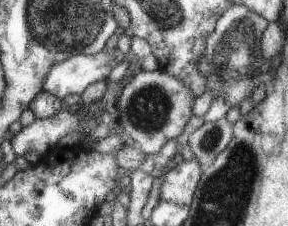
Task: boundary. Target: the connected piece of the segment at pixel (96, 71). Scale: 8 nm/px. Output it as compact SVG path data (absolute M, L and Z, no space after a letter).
M110 47L94 55L77 54L61 63L54 63L45 76L41 90L58 98L70 94L81 96L90 83L109 78L110 71L117 65L112 59L112 52Z

